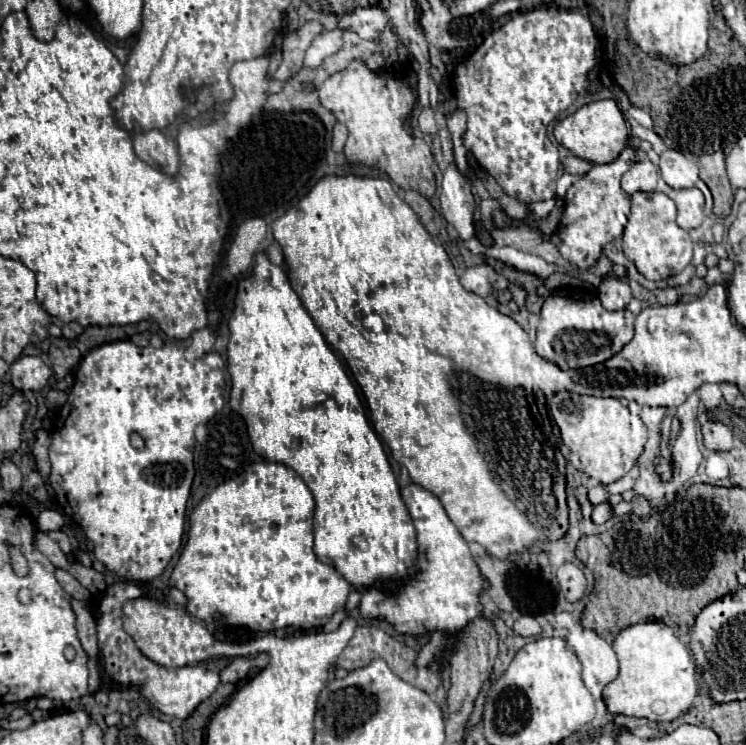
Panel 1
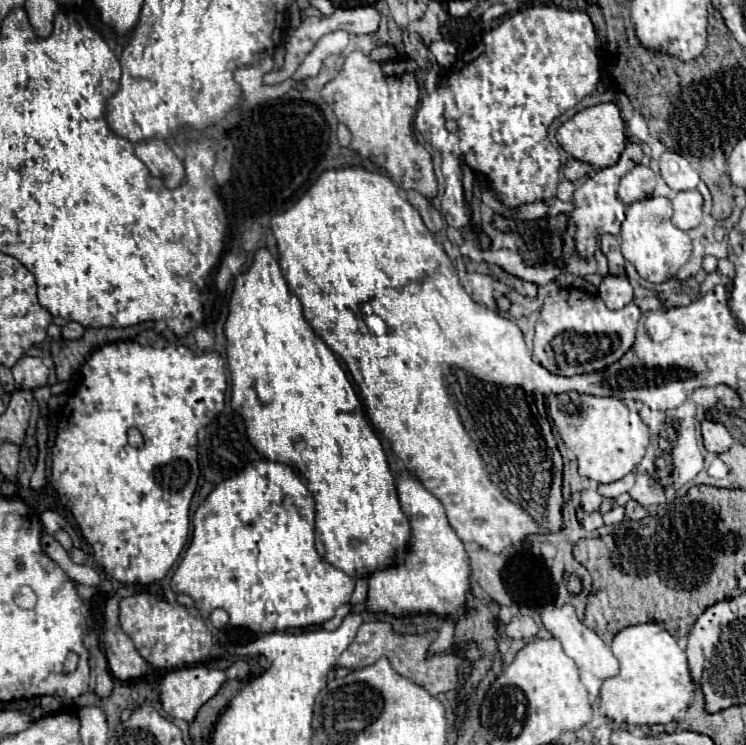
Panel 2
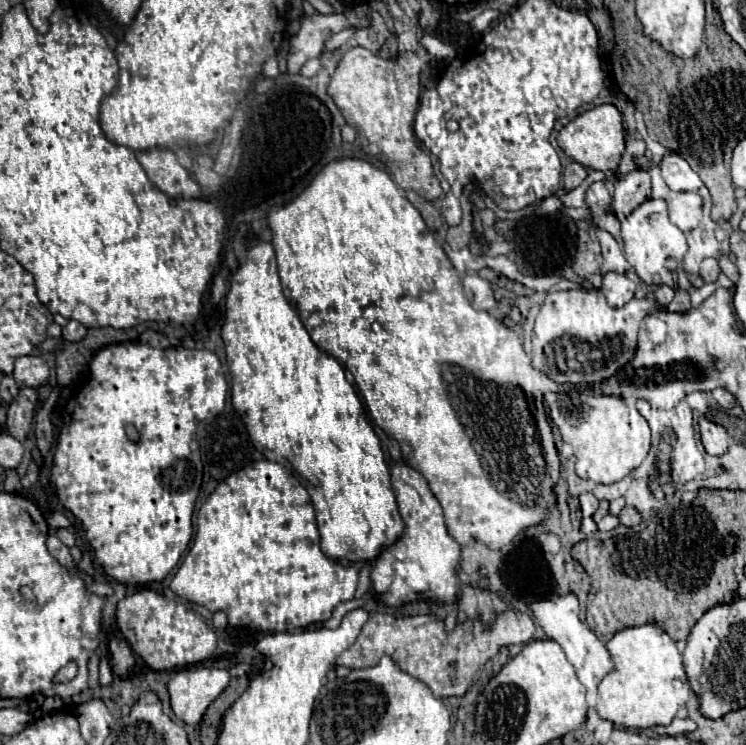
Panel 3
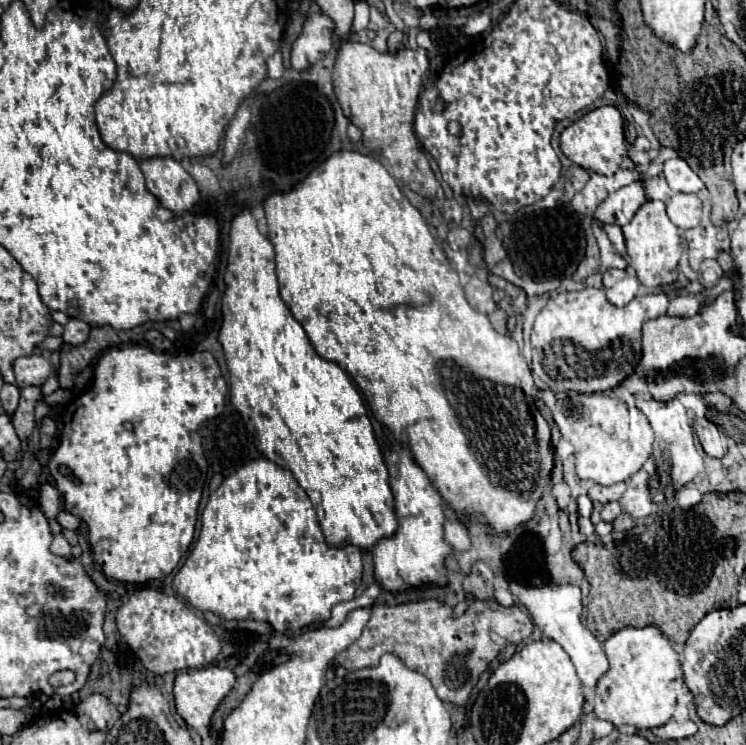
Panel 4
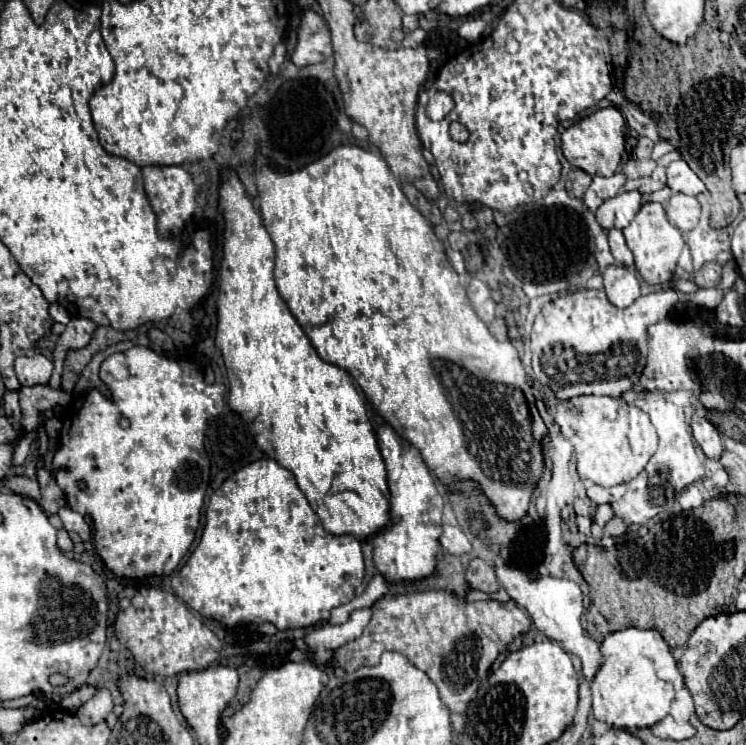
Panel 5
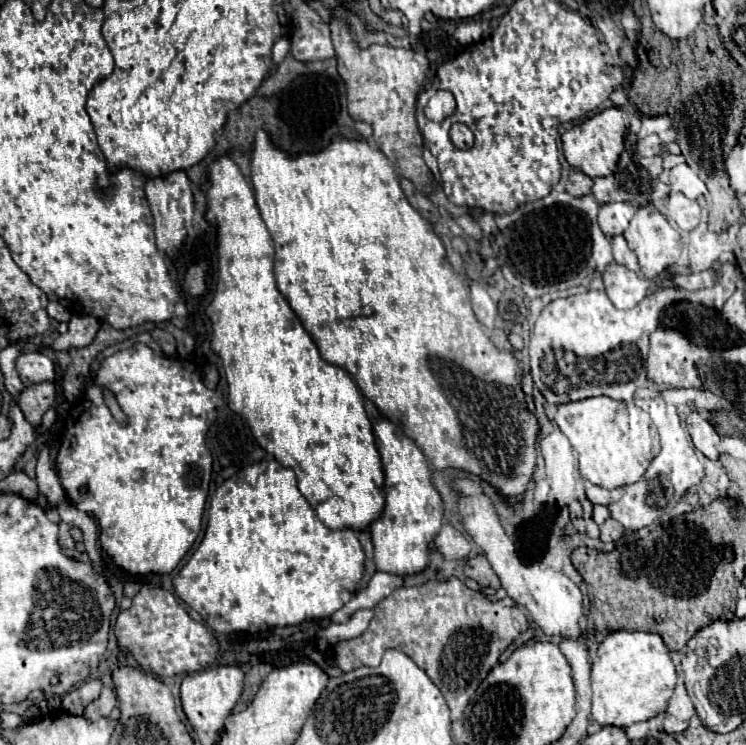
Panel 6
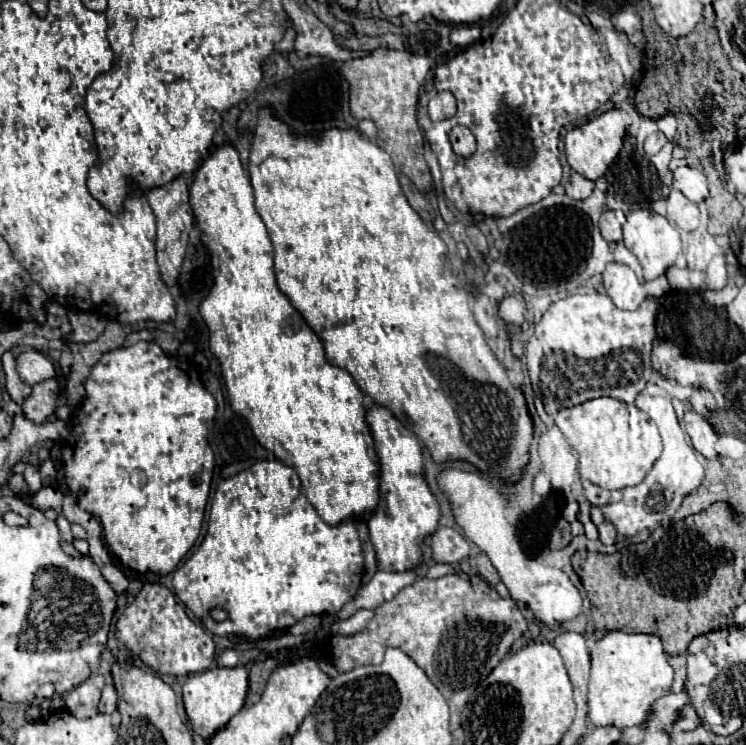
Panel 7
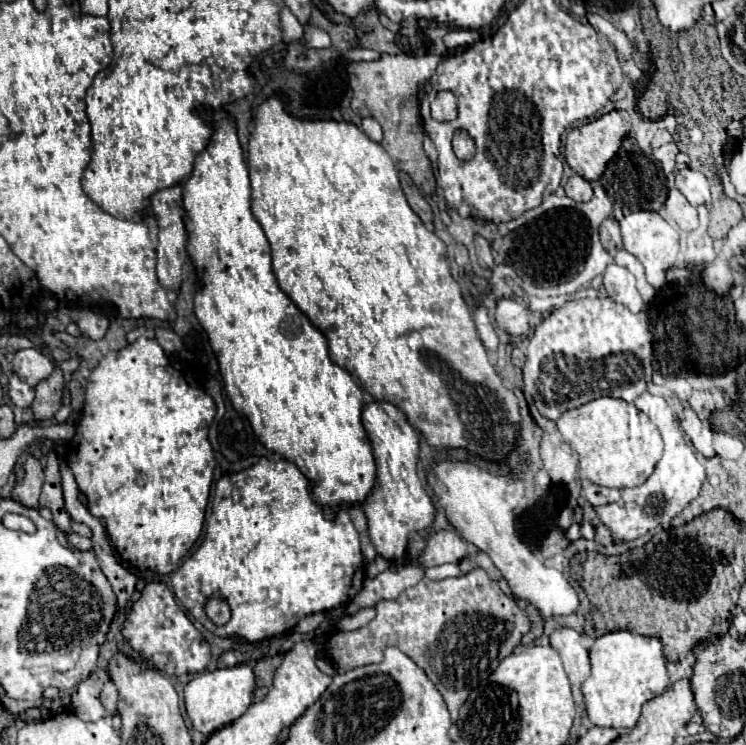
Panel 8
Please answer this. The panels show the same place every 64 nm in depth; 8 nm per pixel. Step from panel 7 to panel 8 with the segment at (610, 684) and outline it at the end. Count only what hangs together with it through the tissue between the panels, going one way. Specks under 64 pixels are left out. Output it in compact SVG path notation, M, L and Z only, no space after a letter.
M626 630L608 632L594 640L590 648L592 676L584 682L584 706L590 722L594 726L610 728L634 728L640 718L642 706L664 694L670 686L670 676L666 670L666 658L658 638L632 634Z

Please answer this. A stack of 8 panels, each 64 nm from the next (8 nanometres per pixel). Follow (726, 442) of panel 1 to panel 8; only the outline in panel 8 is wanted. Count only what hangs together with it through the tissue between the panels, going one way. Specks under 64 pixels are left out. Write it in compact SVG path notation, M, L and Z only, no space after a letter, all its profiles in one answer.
M684 408L682 412L682 418L680 418L680 426L684 428L684 432L690 436L692 444L696 446L696 450L700 454L704 454L706 458L714 456L714 446L712 446L712 440L714 440L714 432L710 428L710 424L706 420L700 420L696 416L696 412L692 408Z

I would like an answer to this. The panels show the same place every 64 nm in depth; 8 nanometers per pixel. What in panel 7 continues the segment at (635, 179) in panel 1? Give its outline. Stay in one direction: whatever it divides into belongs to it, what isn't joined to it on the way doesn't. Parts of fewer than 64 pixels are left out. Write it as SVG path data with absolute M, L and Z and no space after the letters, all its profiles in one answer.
M606 210L600 216L600 232L602 238L610 244L616 244L622 240L622 224L626 220L626 214L622 210Z

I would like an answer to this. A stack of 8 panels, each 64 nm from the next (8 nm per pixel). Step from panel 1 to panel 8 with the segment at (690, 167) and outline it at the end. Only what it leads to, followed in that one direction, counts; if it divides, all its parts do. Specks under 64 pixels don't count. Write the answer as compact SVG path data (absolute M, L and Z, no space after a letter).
M684 168L676 172L676 188L688 198L688 202L692 206L700 206L700 204L708 204L710 202L710 188L708 188L708 180L702 172Z

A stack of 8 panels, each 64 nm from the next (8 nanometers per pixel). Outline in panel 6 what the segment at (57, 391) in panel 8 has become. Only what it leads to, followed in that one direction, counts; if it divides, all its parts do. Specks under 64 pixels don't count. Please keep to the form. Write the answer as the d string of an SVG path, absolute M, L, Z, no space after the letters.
M42 382L42 384L28 386L18 396L18 406L24 412L24 418L32 426L38 426L42 422L44 412L54 404L54 400L56 400L56 386L54 386L54 382Z

